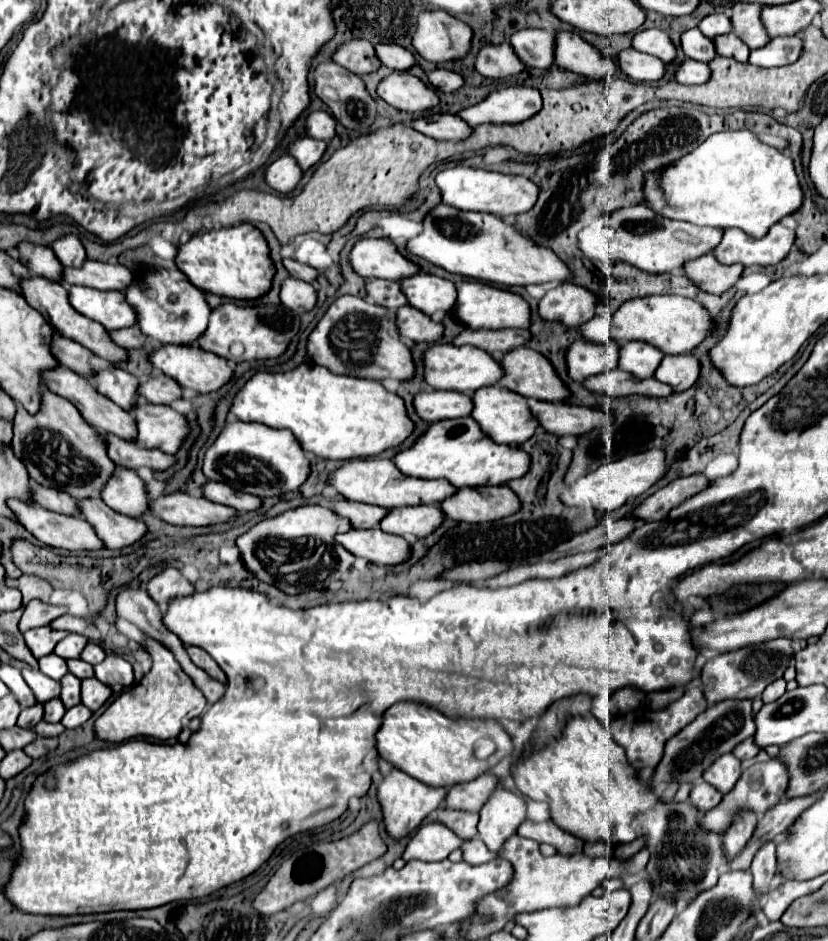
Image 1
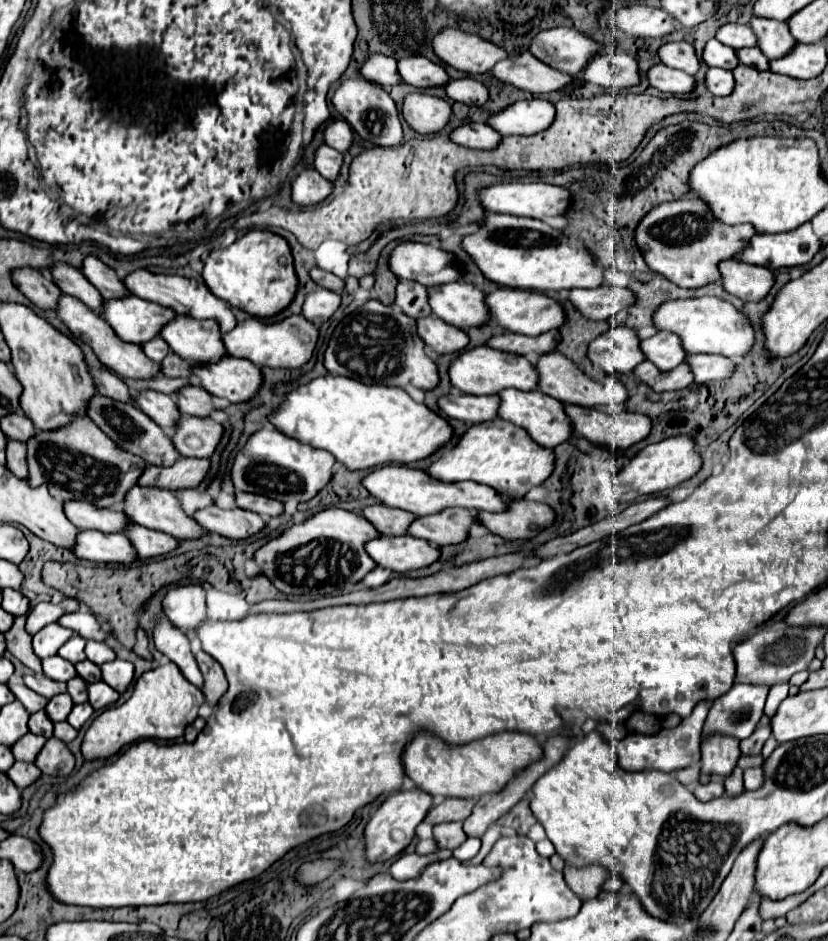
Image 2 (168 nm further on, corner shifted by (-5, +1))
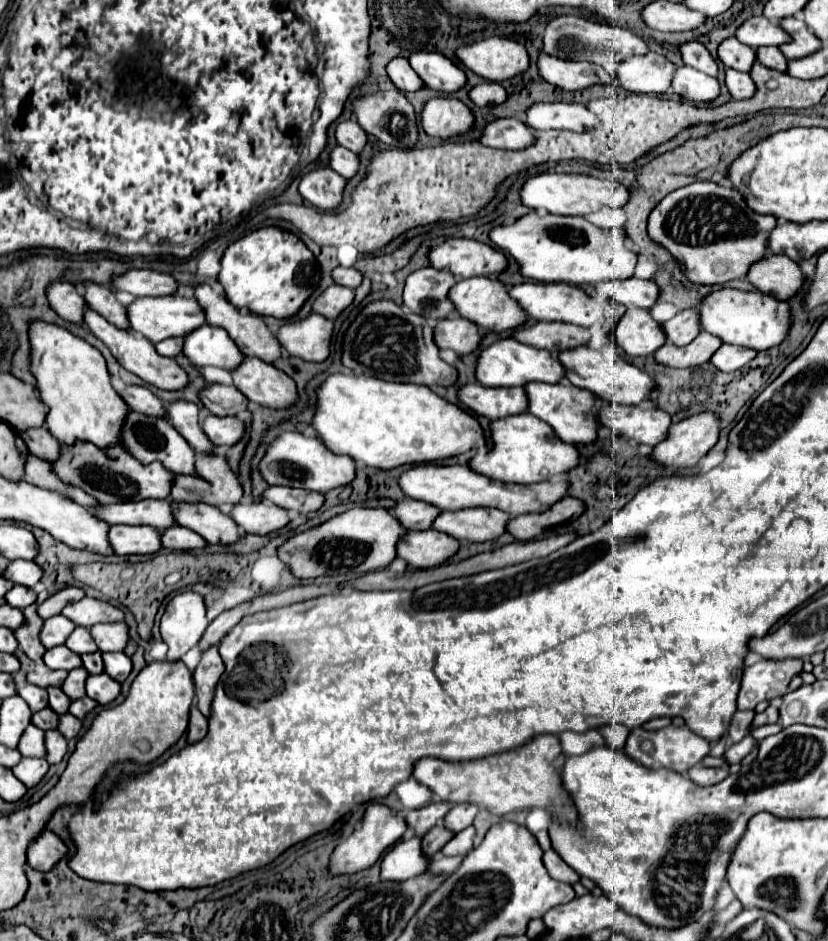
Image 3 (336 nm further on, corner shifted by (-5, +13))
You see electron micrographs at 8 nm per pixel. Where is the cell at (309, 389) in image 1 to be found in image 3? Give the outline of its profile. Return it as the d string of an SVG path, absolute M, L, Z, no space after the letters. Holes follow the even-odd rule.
M331 375L317 391L319 409L313 427L337 455L349 455L361 465L395 469L401 465L433 463L485 447L479 421L445 401L425 385L389 383L363 375Z

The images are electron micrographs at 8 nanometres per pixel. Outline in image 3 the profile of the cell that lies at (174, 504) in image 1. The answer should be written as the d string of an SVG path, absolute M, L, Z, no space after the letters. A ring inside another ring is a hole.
M261 501L253 505L233 505L231 517L235 523L251 535L269 535L273 531L283 529L289 523L289 513L273 503Z

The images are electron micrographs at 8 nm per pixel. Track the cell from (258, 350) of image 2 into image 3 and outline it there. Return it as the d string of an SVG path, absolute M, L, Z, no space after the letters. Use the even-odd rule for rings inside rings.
M311 313L305 321L287 321L275 337L287 355L321 363L329 357L333 327L333 321Z

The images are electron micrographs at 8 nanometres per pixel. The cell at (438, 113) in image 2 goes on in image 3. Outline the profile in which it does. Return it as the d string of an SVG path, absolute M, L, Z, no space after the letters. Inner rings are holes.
M435 97L425 103L421 125L431 137L453 139L465 135L475 125L475 117L459 99Z

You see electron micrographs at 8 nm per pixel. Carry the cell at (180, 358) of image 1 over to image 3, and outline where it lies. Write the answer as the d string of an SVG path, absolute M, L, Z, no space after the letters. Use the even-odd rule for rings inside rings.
M245 359L231 371L235 387L249 399L269 409L289 409L297 403L299 393L295 381L261 359Z

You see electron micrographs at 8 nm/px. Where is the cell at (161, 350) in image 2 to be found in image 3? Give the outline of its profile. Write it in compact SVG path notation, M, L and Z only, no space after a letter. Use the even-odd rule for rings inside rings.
M181 337L165 339L165 341L157 343L155 349L157 349L157 353L163 355L163 357L177 357L177 355L183 351L183 339L181 339Z

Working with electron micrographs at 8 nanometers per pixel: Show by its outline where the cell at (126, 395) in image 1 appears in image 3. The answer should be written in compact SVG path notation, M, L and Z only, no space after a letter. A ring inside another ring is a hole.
M177 401L167 405L167 415L171 425L187 439L187 443L195 449L197 455L211 455L215 453L215 445L203 435L199 425L199 409L189 401Z

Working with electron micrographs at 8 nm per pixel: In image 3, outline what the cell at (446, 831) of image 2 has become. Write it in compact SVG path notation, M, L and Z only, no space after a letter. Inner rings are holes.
M443 825L433 827L433 829L431 829L431 831L427 831L427 833L423 835L423 839L421 839L423 855L425 855L427 859L433 859L433 855L435 855L437 851L441 851L441 849L443 849L443 845L445 845L451 837L453 837L453 833L451 833L451 831L447 831Z

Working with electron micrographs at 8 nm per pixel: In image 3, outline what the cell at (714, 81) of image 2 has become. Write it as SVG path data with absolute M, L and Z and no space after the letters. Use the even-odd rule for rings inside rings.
M727 69L725 83L735 99L751 99L751 95L755 95L755 83L751 81L749 73Z

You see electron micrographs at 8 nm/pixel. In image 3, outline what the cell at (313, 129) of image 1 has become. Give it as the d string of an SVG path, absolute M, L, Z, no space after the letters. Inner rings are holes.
M357 121L339 123L335 137L337 137L339 145L343 145L345 149L349 149L353 153L361 153L367 143L367 133L361 129L361 125Z

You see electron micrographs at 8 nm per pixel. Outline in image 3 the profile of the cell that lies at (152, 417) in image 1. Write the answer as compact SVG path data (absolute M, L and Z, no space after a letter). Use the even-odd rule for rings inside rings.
M209 415L201 423L205 435L217 445L217 447L233 447L241 441L245 435L245 423L237 417L215 417Z

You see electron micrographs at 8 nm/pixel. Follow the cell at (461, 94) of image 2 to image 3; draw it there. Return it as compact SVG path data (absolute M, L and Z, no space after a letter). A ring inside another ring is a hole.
M481 83L469 91L469 97L477 107L501 105L507 101L507 93L499 83Z

